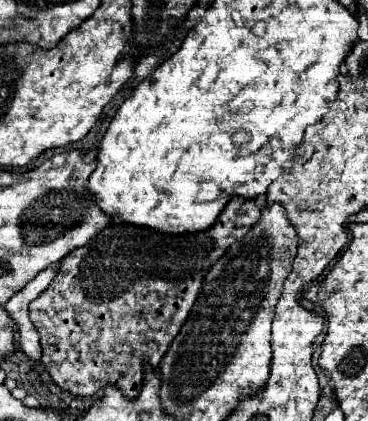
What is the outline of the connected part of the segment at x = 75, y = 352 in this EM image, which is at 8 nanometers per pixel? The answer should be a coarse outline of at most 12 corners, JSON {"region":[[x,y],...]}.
{"region":[[261,209],[203,233],[113,223],[29,305],[77,397],[135,399],[203,275]]}

